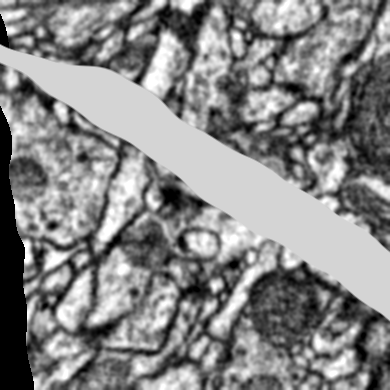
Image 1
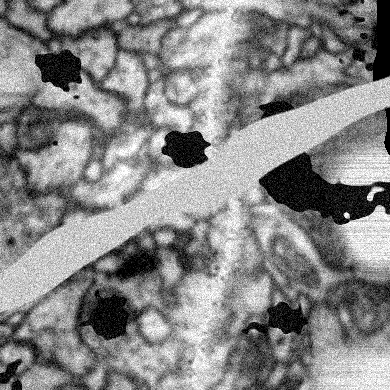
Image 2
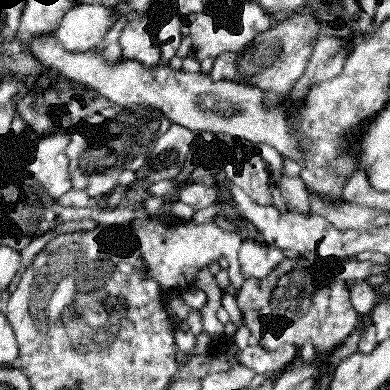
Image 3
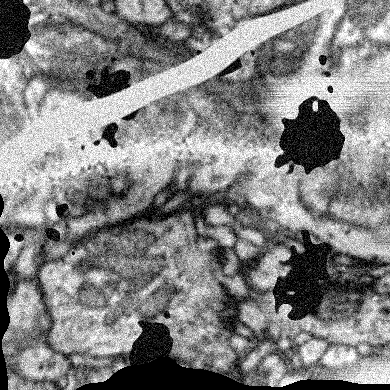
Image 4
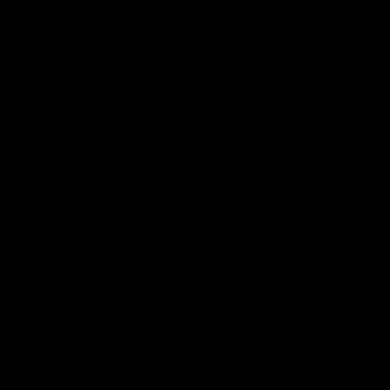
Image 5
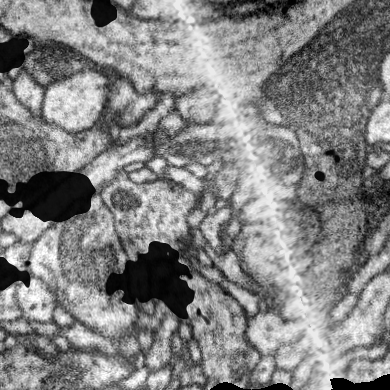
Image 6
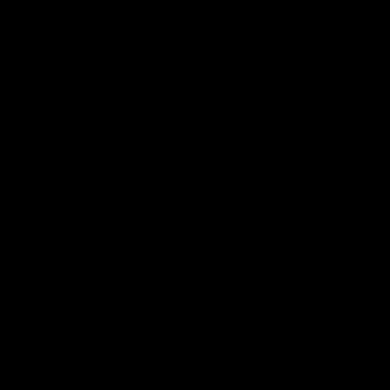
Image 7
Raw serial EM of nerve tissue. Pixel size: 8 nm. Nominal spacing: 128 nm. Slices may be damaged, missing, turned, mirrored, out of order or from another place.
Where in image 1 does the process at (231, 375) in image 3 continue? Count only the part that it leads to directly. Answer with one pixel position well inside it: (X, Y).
(333, 368)

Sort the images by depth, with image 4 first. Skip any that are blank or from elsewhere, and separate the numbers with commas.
4, 3, 6, 2, 1

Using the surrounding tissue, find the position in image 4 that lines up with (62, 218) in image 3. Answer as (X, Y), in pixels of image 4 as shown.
(129, 202)

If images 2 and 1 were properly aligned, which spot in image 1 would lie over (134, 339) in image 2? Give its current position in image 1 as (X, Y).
(180, 278)

